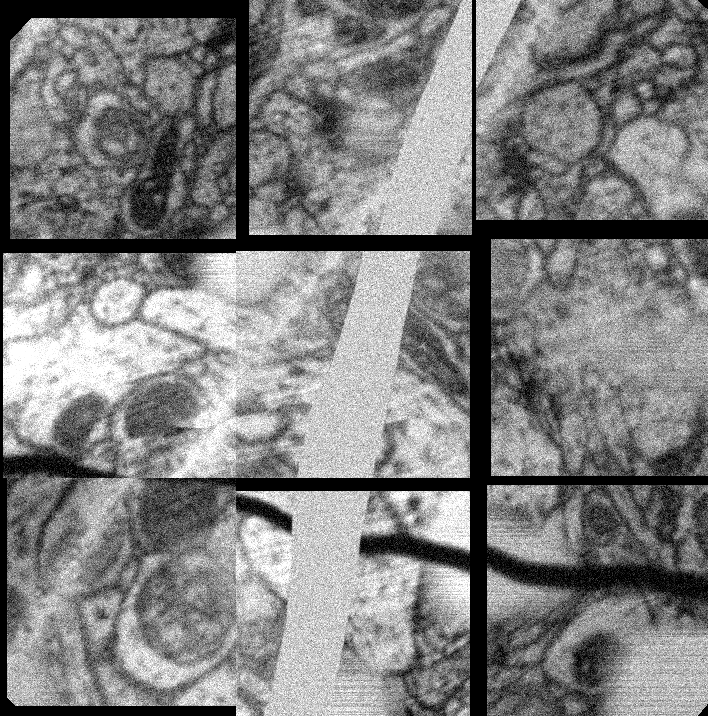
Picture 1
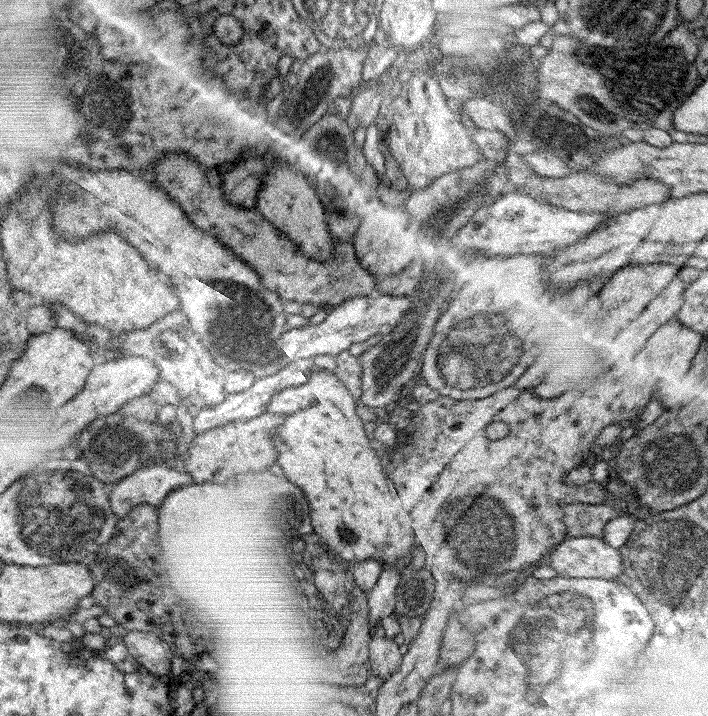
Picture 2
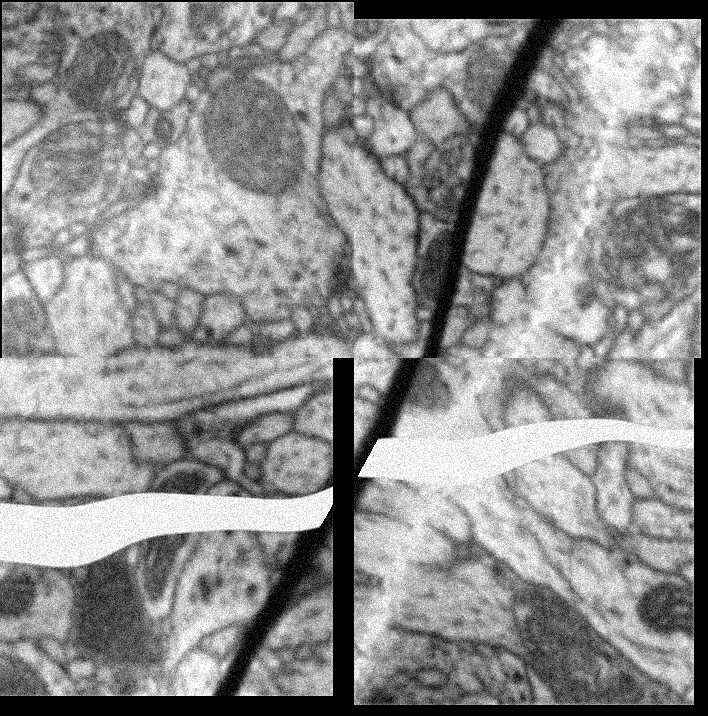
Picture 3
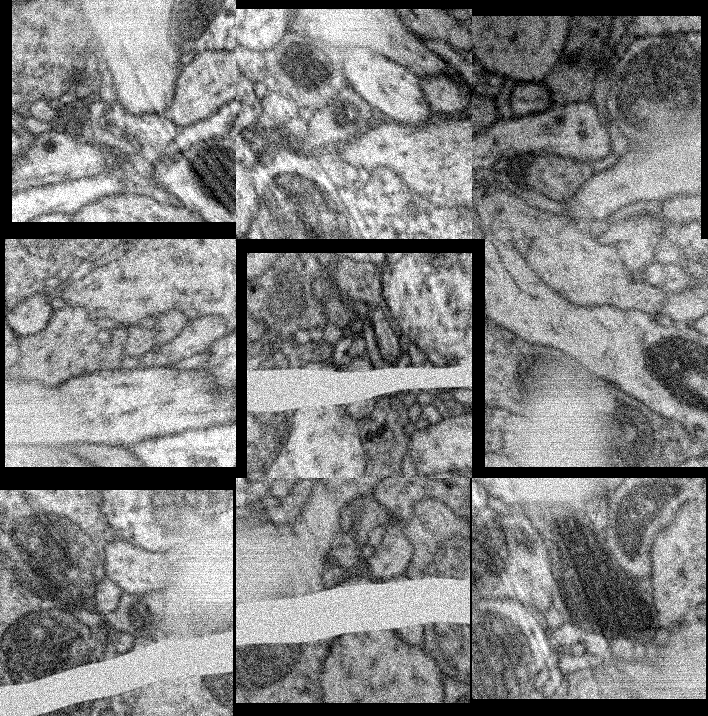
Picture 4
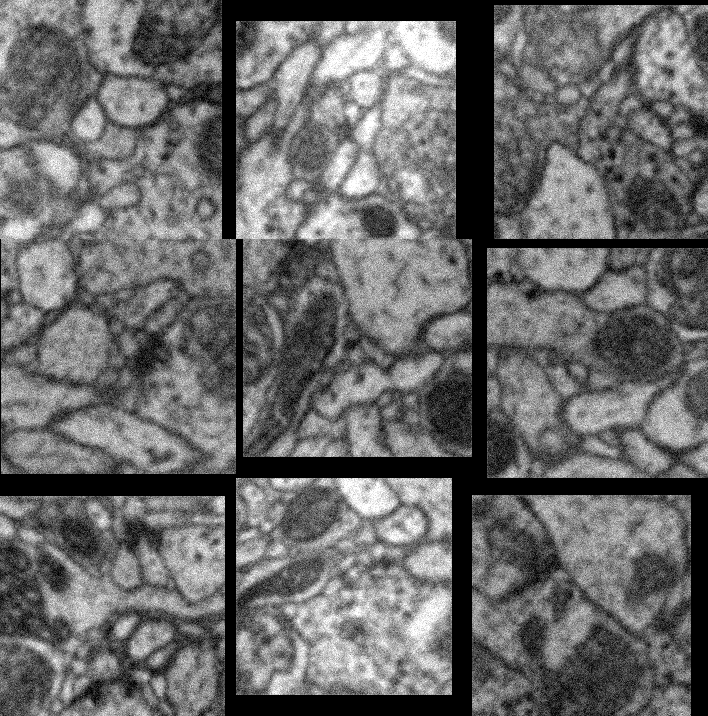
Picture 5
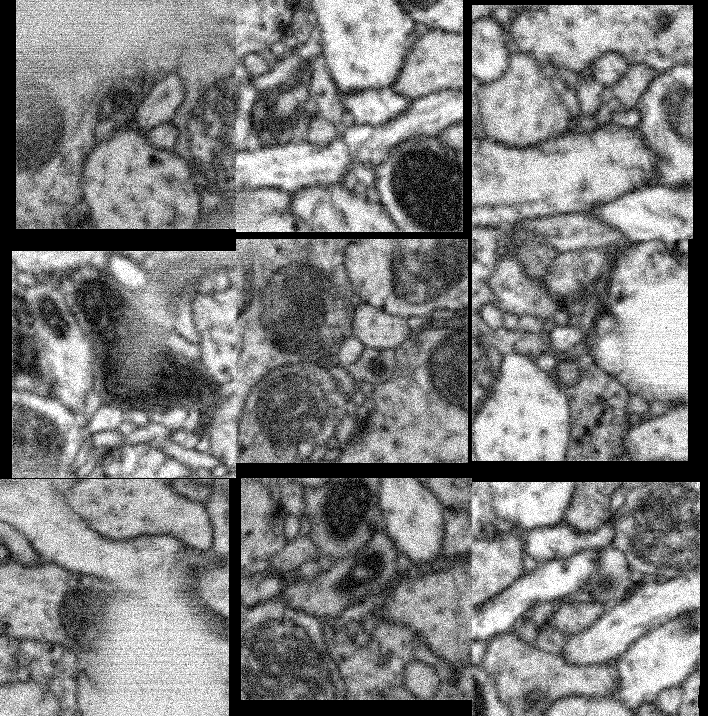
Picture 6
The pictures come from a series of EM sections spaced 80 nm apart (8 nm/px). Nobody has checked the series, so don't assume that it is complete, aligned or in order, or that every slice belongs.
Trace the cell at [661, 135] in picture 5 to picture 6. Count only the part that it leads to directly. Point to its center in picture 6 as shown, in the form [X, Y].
[610, 351]

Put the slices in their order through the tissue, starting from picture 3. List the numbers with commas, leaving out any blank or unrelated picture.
3, 4, 6, 2, 5, 1

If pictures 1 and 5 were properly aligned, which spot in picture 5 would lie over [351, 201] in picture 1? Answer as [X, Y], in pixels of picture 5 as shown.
[203, 438]

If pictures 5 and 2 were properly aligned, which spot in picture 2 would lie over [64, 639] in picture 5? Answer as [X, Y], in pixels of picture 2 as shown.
[573, 48]

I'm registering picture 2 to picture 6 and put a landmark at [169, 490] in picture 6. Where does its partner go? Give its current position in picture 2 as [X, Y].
[67, 303]

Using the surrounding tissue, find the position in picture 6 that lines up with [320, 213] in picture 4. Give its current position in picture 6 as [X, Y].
[304, 661]

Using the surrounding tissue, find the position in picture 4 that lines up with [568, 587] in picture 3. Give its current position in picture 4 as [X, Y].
[573, 345]

